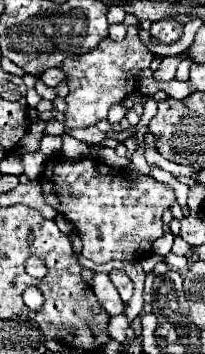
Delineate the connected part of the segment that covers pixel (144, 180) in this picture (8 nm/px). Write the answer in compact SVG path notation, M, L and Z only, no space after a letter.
M49 159L45 171L39 175L39 183L45 203L75 225L83 241L81 253L97 265L113 259L135 261L149 255L151 243L163 235L163 213L177 201L167 183L159 183L149 175L137 175L129 187L129 179L123 171L115 173L111 167L99 163L85 167L85 159Z

